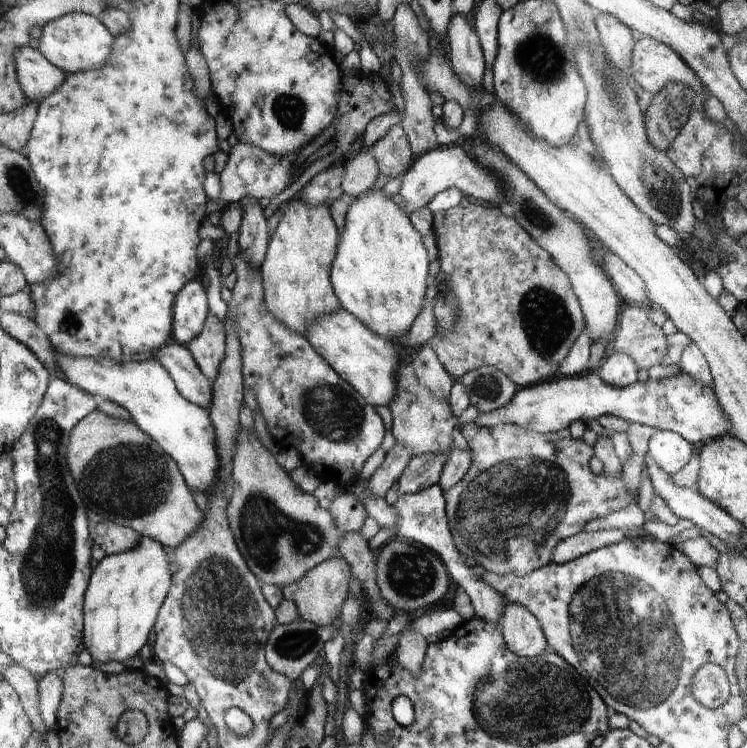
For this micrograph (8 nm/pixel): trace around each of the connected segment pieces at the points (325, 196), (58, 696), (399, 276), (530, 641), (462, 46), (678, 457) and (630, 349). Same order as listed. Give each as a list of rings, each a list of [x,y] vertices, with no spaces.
[[[330,166],[315,175],[298,195],[311,205],[326,205],[329,208],[343,193],[343,177],[344,170],[342,167]]]
[[[56,671],[47,674],[39,681],[41,711],[49,730],[58,728],[58,711],[65,695],[65,680]]]
[[[380,184],[356,197],[348,209],[345,225],[339,233],[336,254],[330,265],[330,282],[342,308],[351,311],[373,332],[385,339],[394,340],[409,334],[411,326],[422,312],[426,290],[426,248],[422,244],[420,234],[408,220],[408,216],[392,202],[392,196],[386,196],[380,189]]]
[[[504,602],[499,628],[507,646],[520,657],[537,657],[546,649],[547,640],[536,617],[522,605]]]
[[[457,14],[448,33],[451,63],[455,73],[471,87],[478,87],[484,74],[484,55],[479,33],[474,30],[466,16]]]
[[[656,429],[648,441],[650,456],[668,473],[676,474],[692,458],[692,446],[683,435]]]
[[[625,304],[620,313],[619,333],[610,351],[627,354],[636,361],[639,370],[648,370],[662,362],[667,352],[666,336],[662,328],[646,316],[644,306]]]

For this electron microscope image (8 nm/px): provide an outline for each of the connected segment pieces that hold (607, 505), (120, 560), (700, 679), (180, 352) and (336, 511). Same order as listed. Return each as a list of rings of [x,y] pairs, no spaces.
[[[468,423],[462,426],[461,432],[471,450],[472,462],[468,472],[452,488],[443,490],[447,518],[459,553],[488,572],[527,576],[550,564],[554,547],[582,531],[589,520],[602,518],[612,510],[637,501],[638,490],[627,489],[620,478],[592,474],[590,458],[595,450],[582,439],[575,439],[569,429],[539,433],[532,427],[521,427],[516,423],[500,423],[492,429]]]
[[[140,537],[137,545],[128,553],[106,555],[96,567],[85,604],[85,646],[91,650],[94,661],[106,662],[116,660],[124,662],[127,658],[135,657],[142,646],[148,642],[148,634],[158,620],[160,608],[169,594],[170,562],[164,554],[164,548],[155,539]]]
[[[706,663],[693,678],[693,693],[708,708],[722,707],[729,697],[729,680],[721,666]]]
[[[172,341],[163,346],[156,356],[171,374],[183,397],[208,410],[213,399],[212,383],[198,368],[189,348]]]
[[[341,490],[329,509],[336,526],[345,533],[359,532],[366,520],[367,512],[364,505],[350,492]]]

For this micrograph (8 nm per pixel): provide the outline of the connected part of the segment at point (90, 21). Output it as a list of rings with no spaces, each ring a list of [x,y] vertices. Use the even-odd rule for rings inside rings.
[[[70,13],[43,28],[39,49],[67,74],[102,69],[114,44],[114,36],[102,18],[88,13]]]

